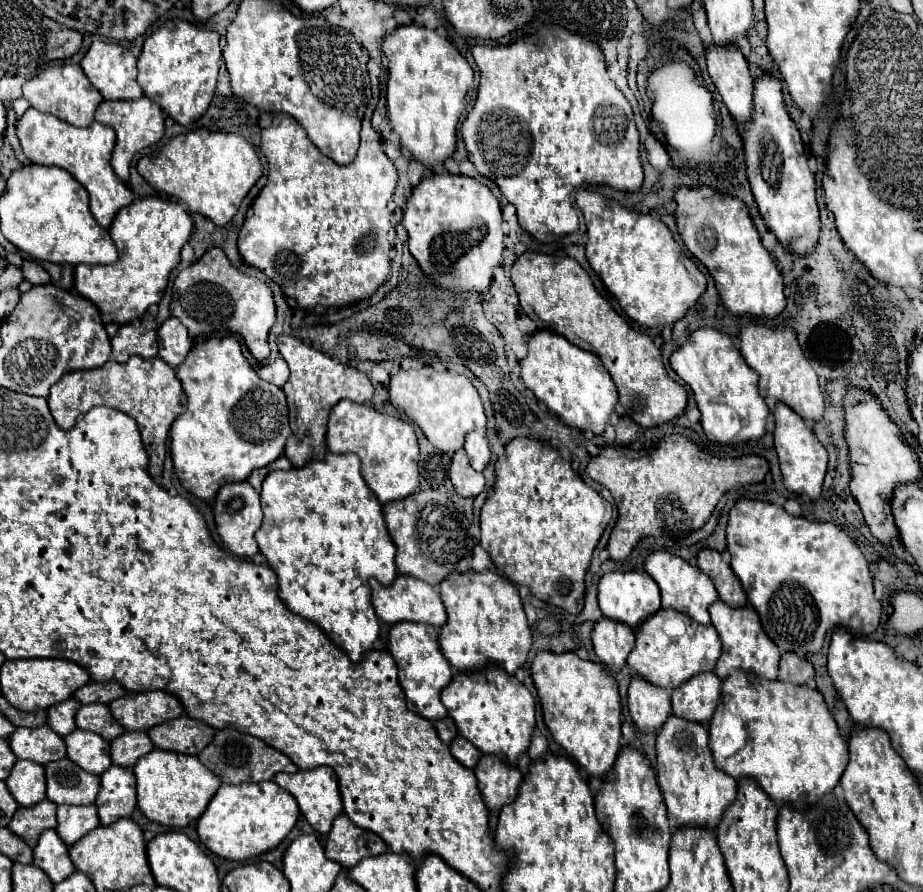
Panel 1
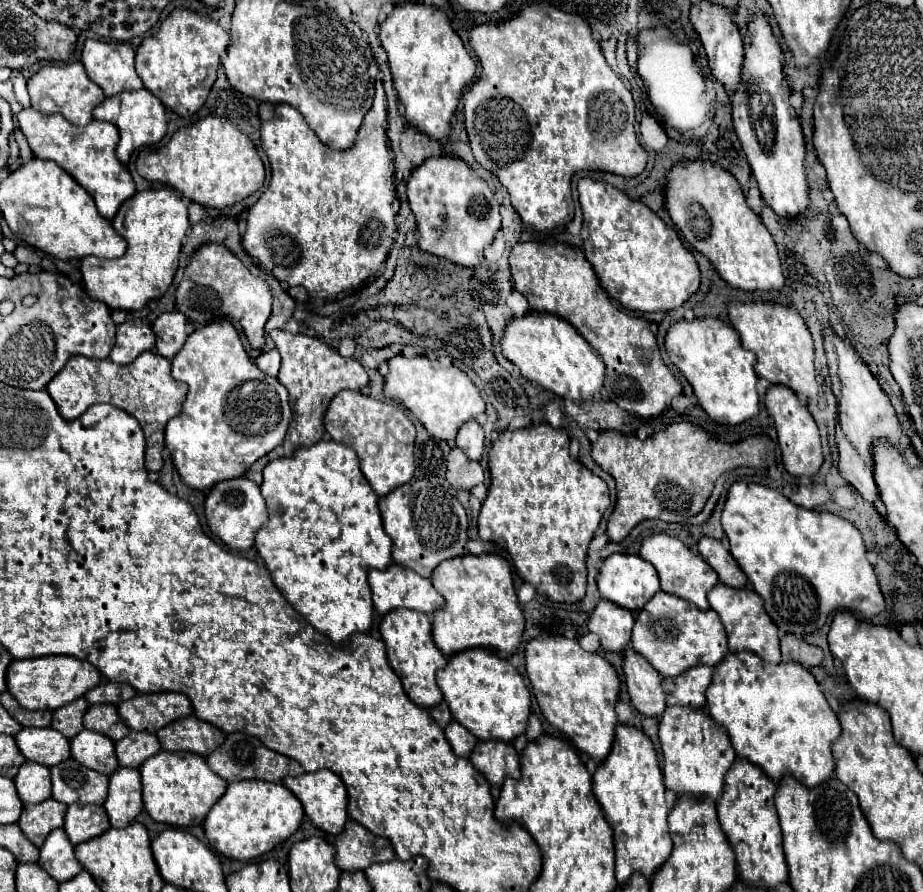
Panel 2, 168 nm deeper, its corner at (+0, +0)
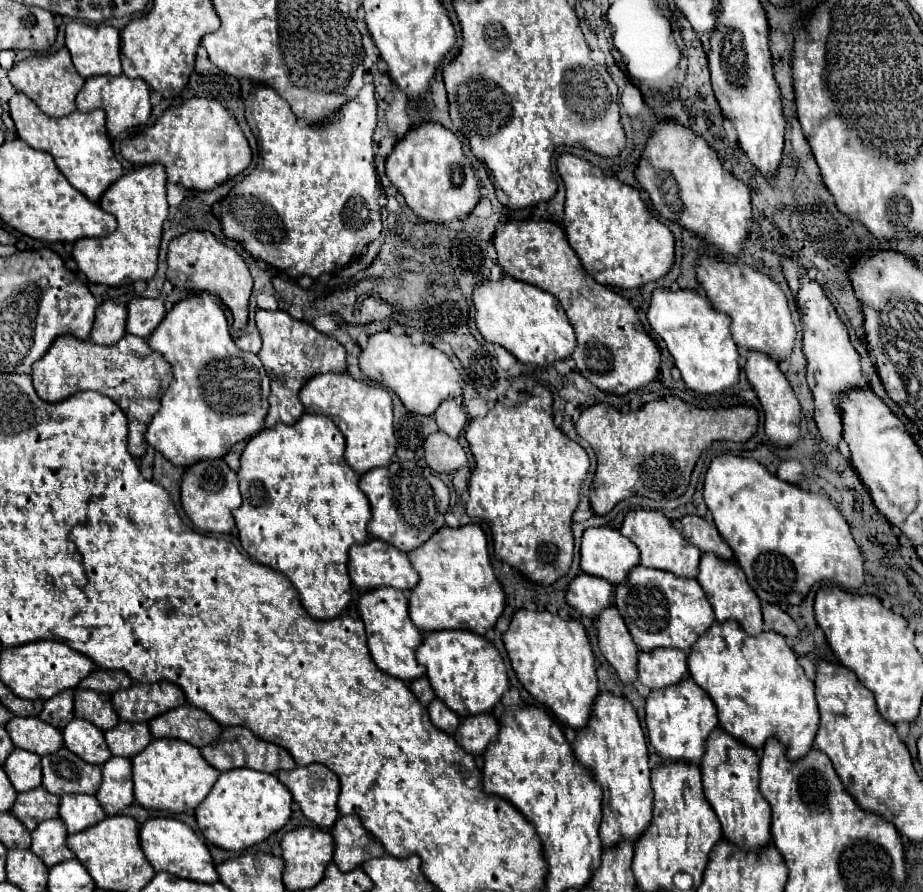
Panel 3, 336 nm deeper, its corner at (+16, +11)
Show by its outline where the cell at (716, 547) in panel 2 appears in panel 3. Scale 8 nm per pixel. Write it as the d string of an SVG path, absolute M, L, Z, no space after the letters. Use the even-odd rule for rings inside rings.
M684 516L680 520L682 524L682 534L684 538L696 546L700 552L710 552L722 560L732 560L734 554L728 548L728 544L722 540L722 536L718 534L714 524L708 524L704 518L700 516Z

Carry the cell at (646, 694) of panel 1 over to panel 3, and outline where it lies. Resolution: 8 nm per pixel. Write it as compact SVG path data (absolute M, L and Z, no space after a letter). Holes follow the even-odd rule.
M614 606L598 620L598 646L624 684L638 680L638 648Z

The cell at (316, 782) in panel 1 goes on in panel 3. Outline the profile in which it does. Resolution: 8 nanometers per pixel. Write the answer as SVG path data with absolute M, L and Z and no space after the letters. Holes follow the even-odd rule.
M308 764L308 766L298 766L294 770L278 770L276 772L278 780L290 790L294 802L298 802L300 810L308 820L312 820L320 828L332 828L332 824L338 820L338 792L340 792L340 782L338 776L326 768L324 764Z

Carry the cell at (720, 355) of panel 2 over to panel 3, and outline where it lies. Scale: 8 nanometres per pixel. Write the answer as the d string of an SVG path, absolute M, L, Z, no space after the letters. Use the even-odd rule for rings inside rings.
M654 290L648 322L666 342L666 348L690 390L698 394L720 394L738 384L738 348L730 334L730 318L718 312L706 296L696 290Z

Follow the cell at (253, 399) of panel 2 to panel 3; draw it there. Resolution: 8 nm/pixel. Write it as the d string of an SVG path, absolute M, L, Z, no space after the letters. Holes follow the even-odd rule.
M204 292L204 294L192 294L192 296L184 298L184 300L180 300L178 304L174 304L174 308L166 314L166 320L160 324L160 328L156 328L156 332L148 338L148 346L150 346L154 352L160 352L160 354L164 356L164 360L172 366L174 380L172 380L172 384L168 386L166 394L162 396L160 410L154 414L152 422L148 424L146 442L148 442L152 448L156 448L158 452L162 452L164 458L170 460L174 466L188 468L188 466L194 466L196 462L202 462L202 460L208 460L208 458L224 458L226 452L228 452L236 442L250 440L254 434L258 434L258 432L262 430L262 422L264 422L264 418L266 418L266 414L268 414L268 406L270 406L270 404L268 404L268 396L270 396L270 378L268 378L268 374L266 374L266 370L264 370L264 366L262 366L262 362L260 362L260 358L258 358L256 354L242 352L242 350L234 344L234 340L232 340L232 336L230 336L230 332L228 332L228 324L226 324L224 310L220 308L220 304L218 304L210 294L206 294L206 292ZM238 358L240 358L244 364L242 364L242 366L232 366L232 362L238 360Z

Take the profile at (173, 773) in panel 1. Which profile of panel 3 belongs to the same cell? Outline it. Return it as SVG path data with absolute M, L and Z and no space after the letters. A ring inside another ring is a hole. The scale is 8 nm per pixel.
M174 738L152 740L140 754L132 758L132 774L134 798L142 808L176 814L194 810L208 796L210 788L220 776L220 772L200 756L200 750L196 746Z

